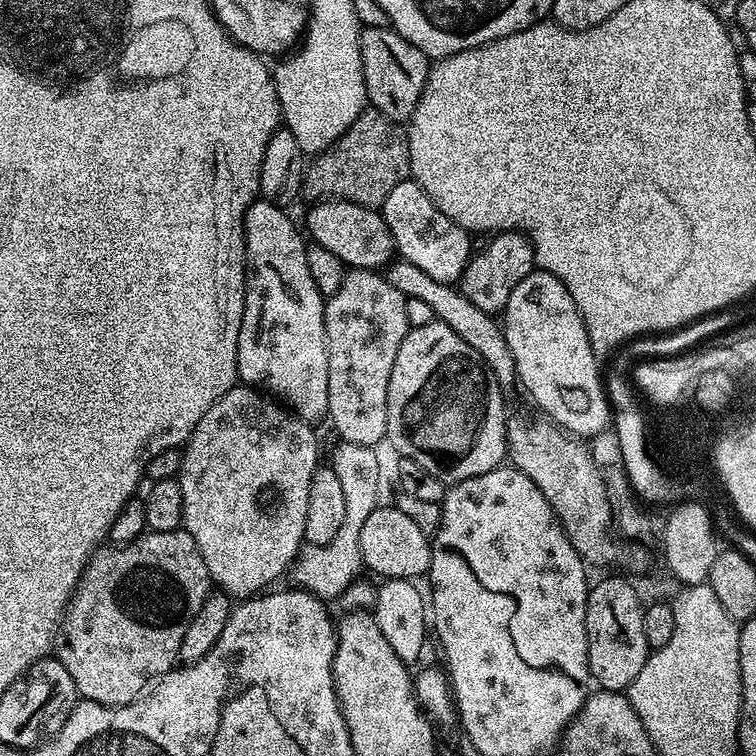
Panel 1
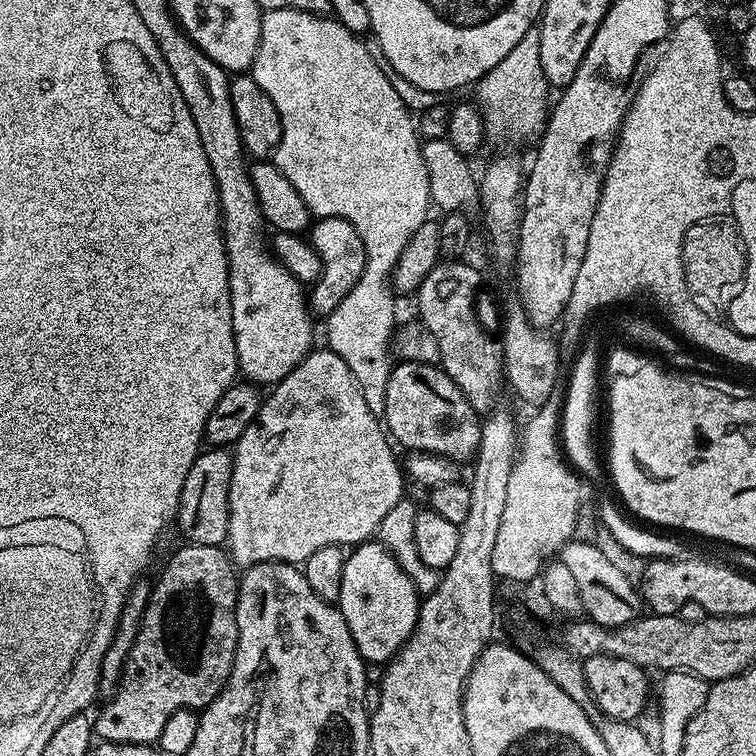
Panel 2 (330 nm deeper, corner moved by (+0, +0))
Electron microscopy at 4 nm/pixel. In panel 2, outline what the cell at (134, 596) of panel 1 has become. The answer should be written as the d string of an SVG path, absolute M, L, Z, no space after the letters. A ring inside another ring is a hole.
M185 543L183 547L169 558L160 581L153 586L148 596L148 605L144 608L136 641L124 660L124 673L120 676L116 693L105 702L104 709L94 716L94 732L101 741L110 744L155 745L170 714L183 708L207 708L230 678L238 646L237 569L223 547L190 543Z

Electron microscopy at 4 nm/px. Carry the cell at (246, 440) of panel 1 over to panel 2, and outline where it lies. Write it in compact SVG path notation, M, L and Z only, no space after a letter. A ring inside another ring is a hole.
M323 351L309 352L308 357L291 374L282 378L280 383L269 391L272 392L269 396L267 393L263 397L258 414L250 422L250 426L246 426L242 438L238 438L234 445L232 473L230 474L230 498L228 499L230 524L226 551L233 565L239 566L241 569L275 560L279 564L300 566L303 565L306 558L310 558L310 554L314 554L314 550L322 550L322 546L334 546L335 544L355 546L371 541L377 535L382 518L385 518L399 500L405 499L404 482L406 483L406 480L402 473L402 464L400 460L396 461L396 456L392 453L393 445L390 443L381 421L372 413L370 406L366 406L366 398L362 398L362 390L358 390L358 382L354 382L354 374L350 374L350 366L346 366L346 362L342 362L342 358L338 358L336 352Z

